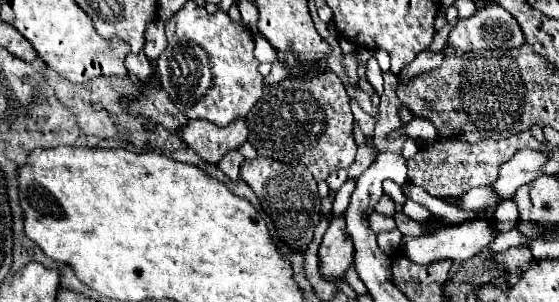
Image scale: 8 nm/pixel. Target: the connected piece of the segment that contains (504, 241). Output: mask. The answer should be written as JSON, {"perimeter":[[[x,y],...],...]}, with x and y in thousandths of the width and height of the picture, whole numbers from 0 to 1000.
{"perimeter":[[[916,765],[916,778],[898,778],[898,772],[884,772],[880,778],[880,798],[877,798],[877,825],[880,831],[905,831],[909,818],[923,818],[930,811],[937,791],[930,791],[930,772],[927,765]]]}

